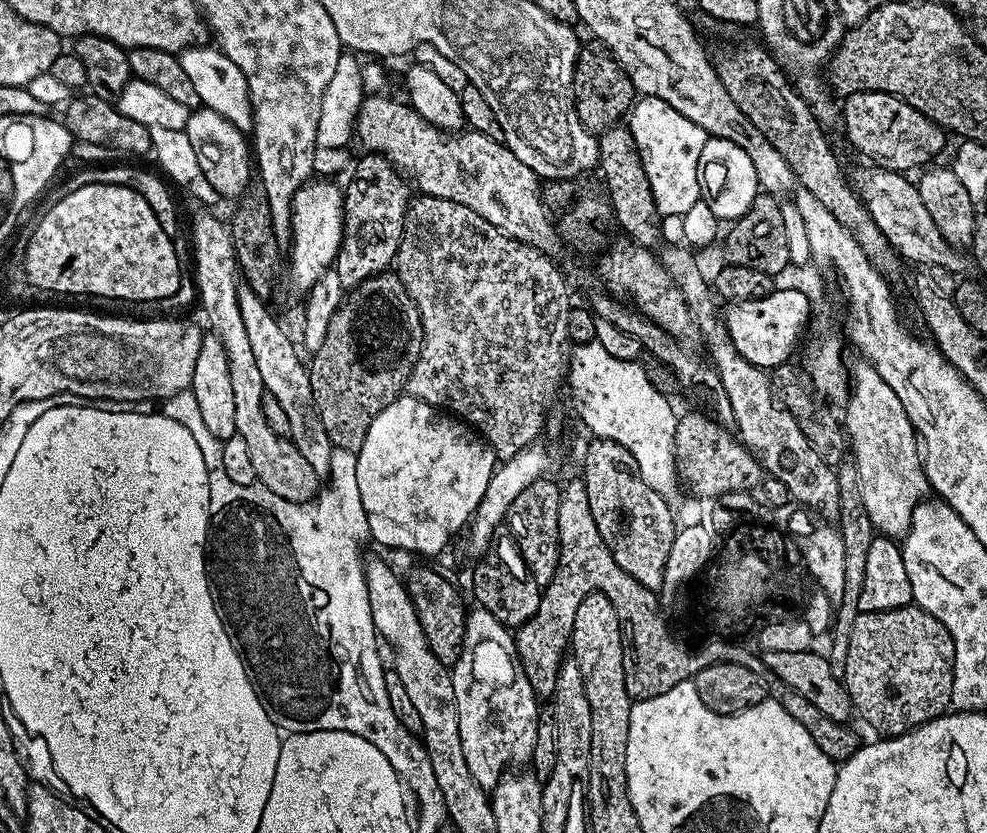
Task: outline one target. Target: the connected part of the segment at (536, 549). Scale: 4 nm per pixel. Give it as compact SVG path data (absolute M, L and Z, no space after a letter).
M549 478L530 482L510 506L506 517L506 532L518 546L526 562L528 572L541 586L557 579L559 568L560 527L558 526L558 506L560 505L561 485Z

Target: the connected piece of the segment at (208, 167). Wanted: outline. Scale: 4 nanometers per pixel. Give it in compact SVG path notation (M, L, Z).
M201 107L193 111L185 126L185 135L190 146L196 151L198 166L205 175L207 187L220 196L239 198L254 176L254 160L250 155L250 144L245 133L241 132L222 114L211 112L209 108Z

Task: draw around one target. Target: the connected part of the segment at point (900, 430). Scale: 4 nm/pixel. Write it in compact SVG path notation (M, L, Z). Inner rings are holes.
M867 362L850 368L850 391L844 406L843 434L850 445L851 459L857 466L858 490L870 522L877 533L889 538L903 537L914 510L930 492L916 428L902 402L898 402L898 394L882 382L882 374Z

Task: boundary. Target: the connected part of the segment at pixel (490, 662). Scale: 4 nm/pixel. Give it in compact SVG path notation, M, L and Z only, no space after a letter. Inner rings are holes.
M479 606L473 609L465 619L463 652L450 671L466 766L474 774L474 782L492 790L513 766L531 761L542 708L536 705L538 693L518 663L513 633L490 610Z

